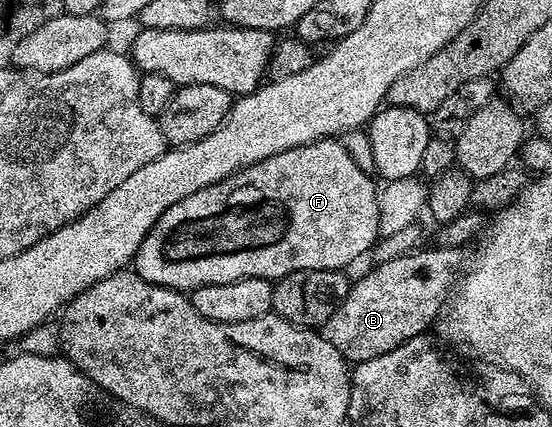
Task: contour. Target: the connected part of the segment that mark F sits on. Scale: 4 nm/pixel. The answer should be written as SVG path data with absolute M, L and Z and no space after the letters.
M320 138L317 142L312 142L306 146L296 146L287 152L279 152L267 160L248 166L246 170L240 170L232 178L224 178L199 192L191 192L191 196L179 200L179 204L171 204L171 208L167 208L163 212L163 216L159 216L159 220L151 228L151 232L147 232L139 252L133 258L132 269L139 277L151 284L166 286L182 292L191 292L195 288L203 288L207 284L231 284L235 280L243 280L244 278L278 280L289 273L299 272L303 269L344 271L356 258L363 257L376 244L377 238L379 239L381 234L379 204L377 203L379 186L378 183L373 183L373 180L370 175L361 171L359 164L355 164L355 160L351 160L351 156L347 156L347 148L343 148L340 140Z

